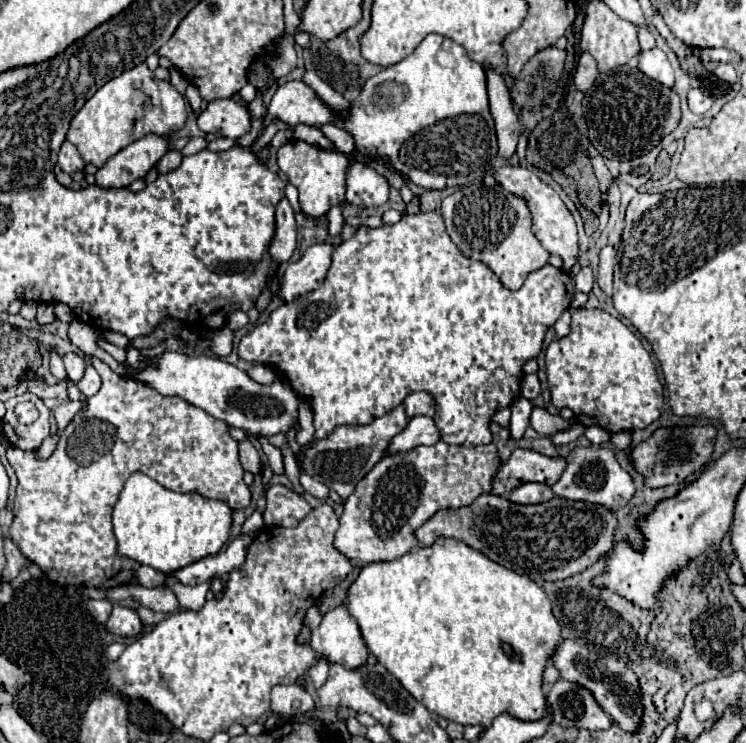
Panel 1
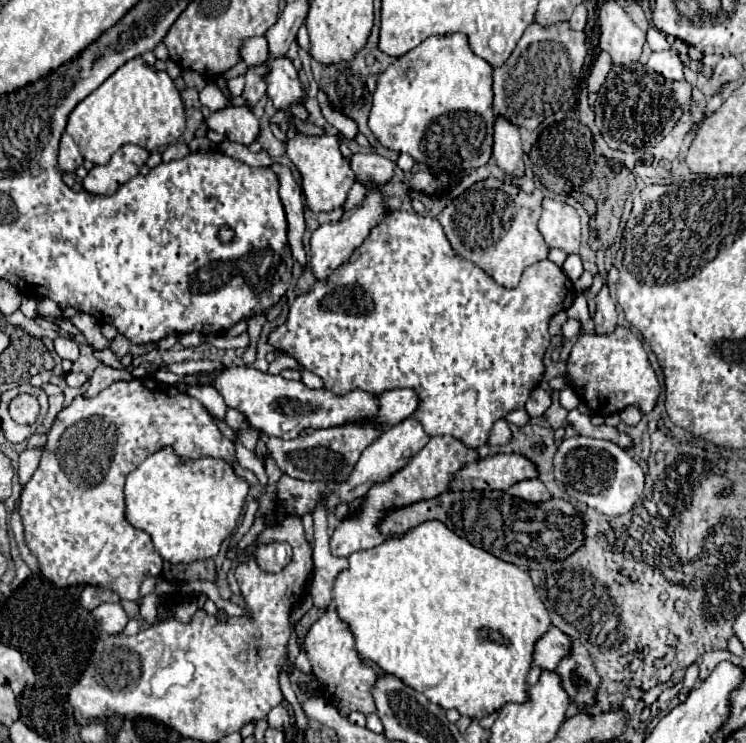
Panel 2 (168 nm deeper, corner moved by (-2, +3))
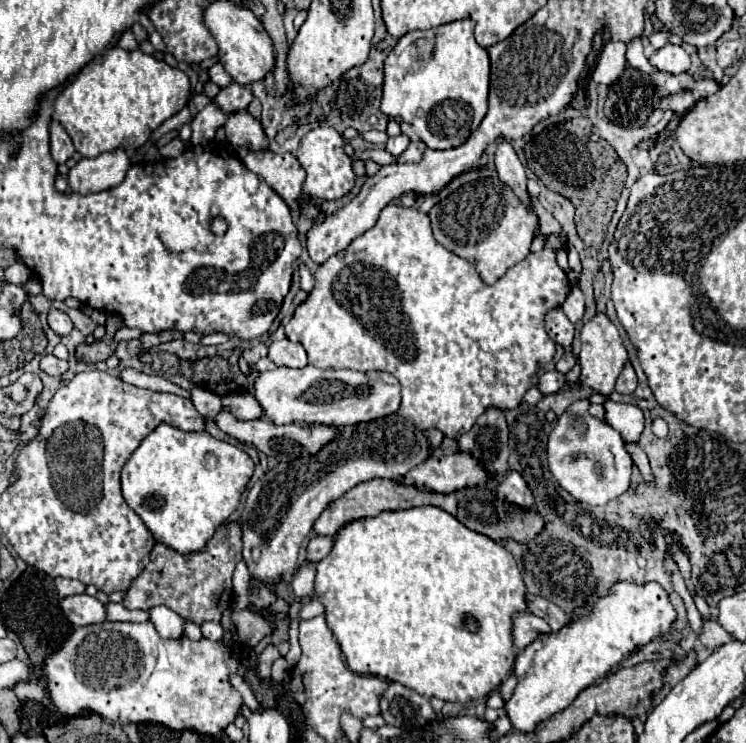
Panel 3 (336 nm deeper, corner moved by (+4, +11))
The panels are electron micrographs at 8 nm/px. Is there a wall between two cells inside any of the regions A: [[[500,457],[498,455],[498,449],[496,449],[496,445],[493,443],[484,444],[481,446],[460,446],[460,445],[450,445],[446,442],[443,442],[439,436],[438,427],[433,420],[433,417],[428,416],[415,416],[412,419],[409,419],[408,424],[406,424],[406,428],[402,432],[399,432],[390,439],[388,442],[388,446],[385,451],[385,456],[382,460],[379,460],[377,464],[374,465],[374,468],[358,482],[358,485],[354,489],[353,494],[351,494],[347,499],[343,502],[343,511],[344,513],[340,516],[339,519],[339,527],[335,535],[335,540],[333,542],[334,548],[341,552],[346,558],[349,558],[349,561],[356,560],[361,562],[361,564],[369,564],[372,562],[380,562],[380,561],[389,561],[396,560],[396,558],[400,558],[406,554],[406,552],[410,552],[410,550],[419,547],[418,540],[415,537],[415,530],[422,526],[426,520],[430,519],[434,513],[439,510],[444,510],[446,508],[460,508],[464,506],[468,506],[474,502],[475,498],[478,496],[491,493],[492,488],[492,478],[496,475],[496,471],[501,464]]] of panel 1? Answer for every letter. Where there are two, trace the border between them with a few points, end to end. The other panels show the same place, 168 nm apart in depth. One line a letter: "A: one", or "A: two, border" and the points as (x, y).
A: two, border (441, 439), (430, 445), (417, 445), (409, 451), (391, 452), (385, 455)

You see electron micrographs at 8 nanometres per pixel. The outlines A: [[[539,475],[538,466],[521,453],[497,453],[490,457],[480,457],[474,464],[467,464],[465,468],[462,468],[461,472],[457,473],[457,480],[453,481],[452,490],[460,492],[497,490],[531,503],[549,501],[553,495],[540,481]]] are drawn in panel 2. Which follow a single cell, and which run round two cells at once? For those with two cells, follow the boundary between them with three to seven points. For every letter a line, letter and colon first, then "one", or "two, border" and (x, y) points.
A: two, border (538, 478), (518, 480), (506, 491)

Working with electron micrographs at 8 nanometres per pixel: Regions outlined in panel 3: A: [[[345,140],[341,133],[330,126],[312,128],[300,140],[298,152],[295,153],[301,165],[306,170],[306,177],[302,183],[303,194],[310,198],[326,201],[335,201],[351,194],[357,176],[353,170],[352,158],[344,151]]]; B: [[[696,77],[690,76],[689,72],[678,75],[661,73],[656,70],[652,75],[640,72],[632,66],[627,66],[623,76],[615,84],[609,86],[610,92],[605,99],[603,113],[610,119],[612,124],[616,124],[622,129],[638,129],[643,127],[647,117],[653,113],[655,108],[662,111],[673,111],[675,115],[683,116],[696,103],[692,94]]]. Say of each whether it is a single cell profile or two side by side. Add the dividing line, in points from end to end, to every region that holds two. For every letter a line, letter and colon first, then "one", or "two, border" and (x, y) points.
A: one
B: two, border (690, 90), (663, 96), (654, 105), (655, 107)

